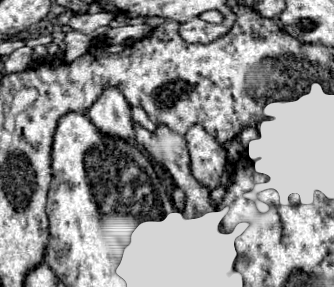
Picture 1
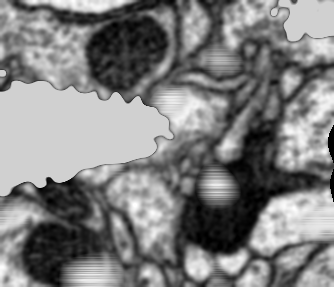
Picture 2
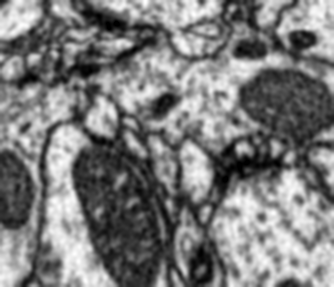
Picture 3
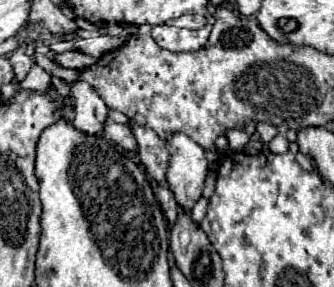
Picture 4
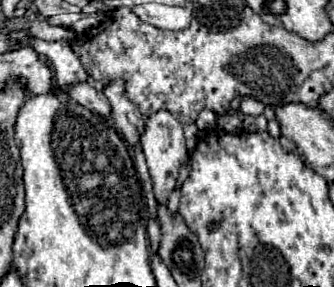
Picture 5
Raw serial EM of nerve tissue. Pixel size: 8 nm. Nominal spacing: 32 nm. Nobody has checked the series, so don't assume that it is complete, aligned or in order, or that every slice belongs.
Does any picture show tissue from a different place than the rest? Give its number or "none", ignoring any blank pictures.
2

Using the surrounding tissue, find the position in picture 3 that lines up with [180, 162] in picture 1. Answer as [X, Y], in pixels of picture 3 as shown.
[172, 174]

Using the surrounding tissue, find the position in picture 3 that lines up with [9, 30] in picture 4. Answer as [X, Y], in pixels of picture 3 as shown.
[26, 25]

